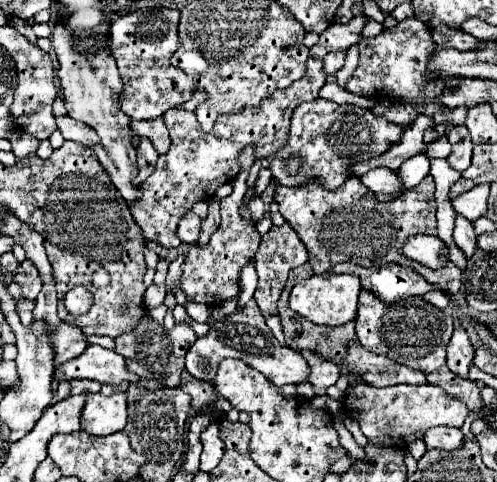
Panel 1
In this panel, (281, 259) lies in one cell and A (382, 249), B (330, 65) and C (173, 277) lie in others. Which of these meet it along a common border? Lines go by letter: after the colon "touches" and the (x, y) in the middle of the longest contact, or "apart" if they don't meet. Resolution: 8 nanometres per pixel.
A: touches (299, 239)
B: apart
C: apart

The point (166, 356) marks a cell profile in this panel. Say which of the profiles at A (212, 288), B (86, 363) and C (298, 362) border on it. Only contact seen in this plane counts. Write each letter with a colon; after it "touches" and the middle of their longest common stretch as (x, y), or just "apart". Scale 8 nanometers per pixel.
A: apart
B: touches (125, 363)
C: touches (187, 352)

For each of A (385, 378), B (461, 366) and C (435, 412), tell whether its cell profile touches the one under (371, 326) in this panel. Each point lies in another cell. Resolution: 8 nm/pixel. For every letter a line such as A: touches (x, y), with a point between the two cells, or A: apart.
A: touches (393, 360)
B: touches (446, 357)
C: touches (450, 394)

